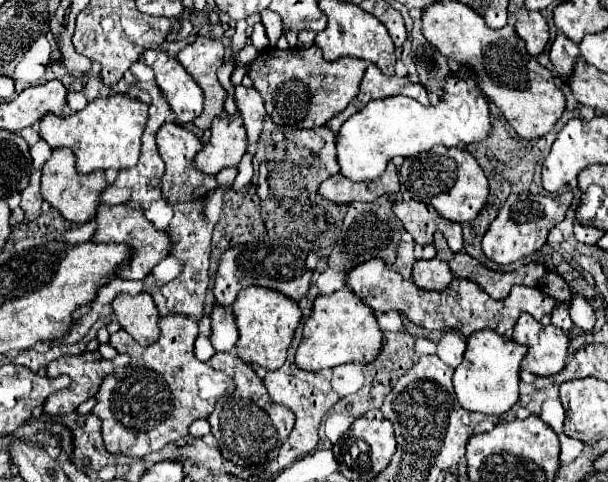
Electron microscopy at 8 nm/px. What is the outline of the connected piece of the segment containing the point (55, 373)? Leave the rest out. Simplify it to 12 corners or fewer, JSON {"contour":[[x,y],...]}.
{"contour":[[98,351],[64,355],[46,377],[68,375],[72,383],[48,397],[44,413],[76,411],[94,385],[114,371]]}

